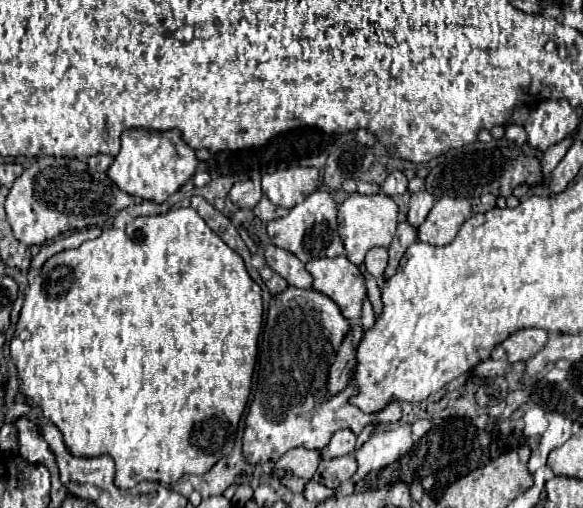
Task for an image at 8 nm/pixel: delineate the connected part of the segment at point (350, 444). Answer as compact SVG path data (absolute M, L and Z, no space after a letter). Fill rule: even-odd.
M337 430L329 442L329 446L321 452L323 460L329 460L329 458L339 458L339 456L347 456L353 452L355 448L355 442L357 442L357 436L349 430Z

